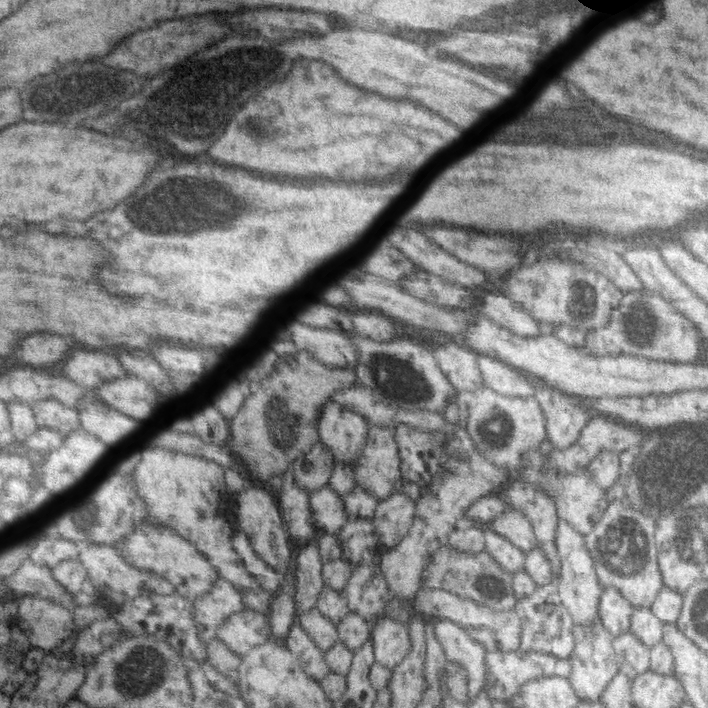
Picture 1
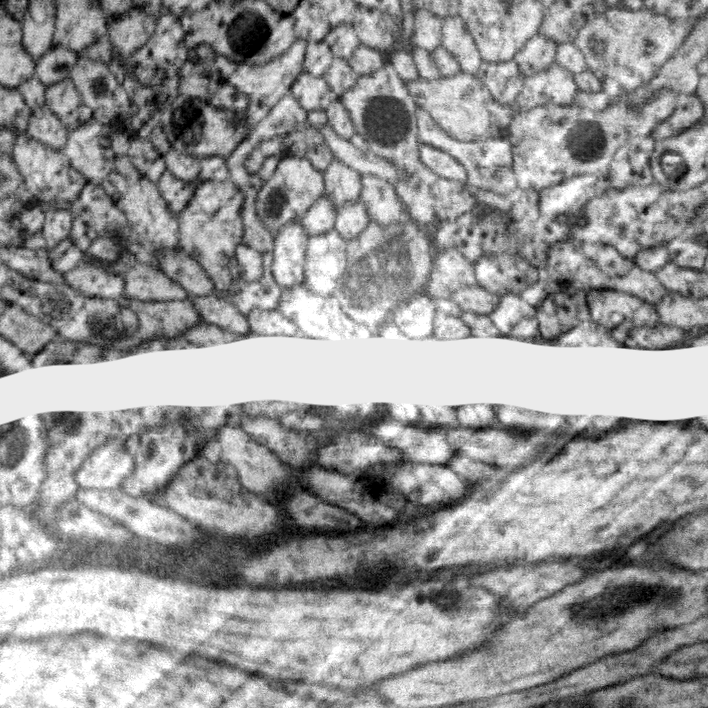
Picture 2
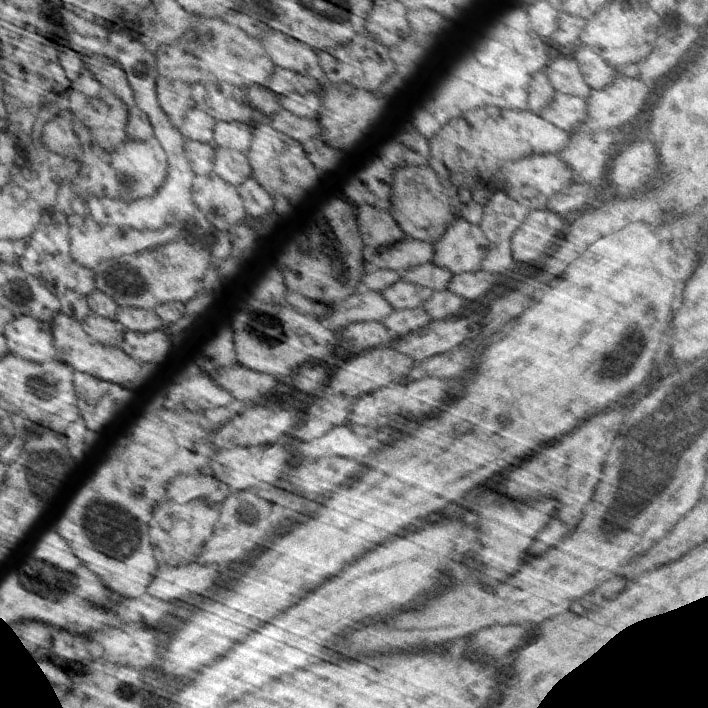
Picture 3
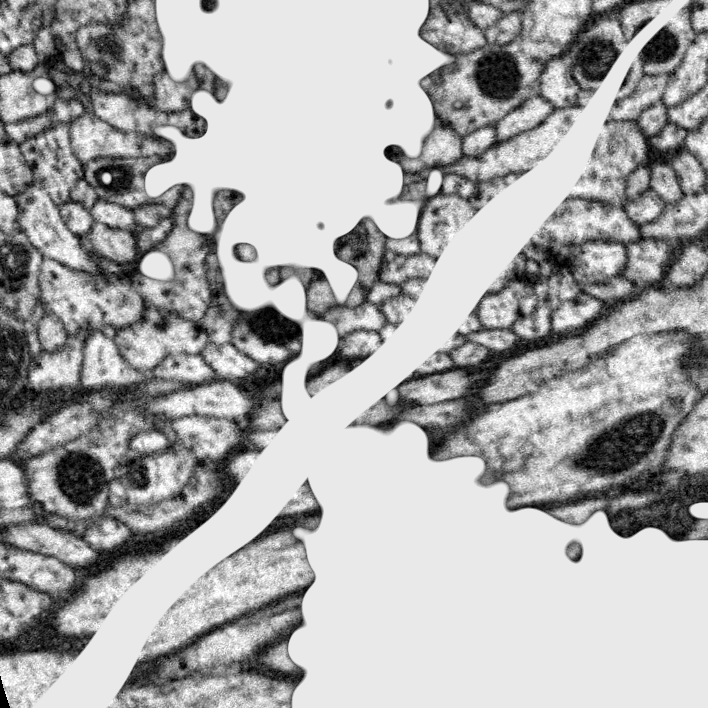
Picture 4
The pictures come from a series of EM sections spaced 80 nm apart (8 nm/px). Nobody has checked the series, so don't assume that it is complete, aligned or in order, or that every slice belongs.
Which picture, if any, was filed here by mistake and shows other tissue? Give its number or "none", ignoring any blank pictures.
none

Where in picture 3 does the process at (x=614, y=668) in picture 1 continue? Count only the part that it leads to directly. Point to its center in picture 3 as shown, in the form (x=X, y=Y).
(x=11, y=286)

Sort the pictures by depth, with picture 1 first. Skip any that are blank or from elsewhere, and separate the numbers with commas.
1, 4, 3, 2

